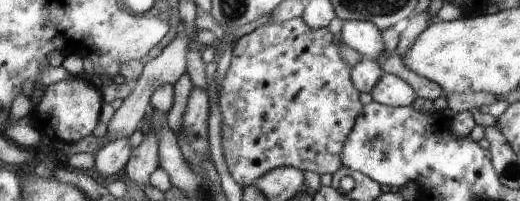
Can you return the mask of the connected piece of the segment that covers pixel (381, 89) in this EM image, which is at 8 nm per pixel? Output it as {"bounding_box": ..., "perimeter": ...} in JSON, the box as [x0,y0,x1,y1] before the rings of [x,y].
{"bounding_box":[371,72,417,107],"perimeter":[[[386,72],[373,86],[371,95],[377,103],[395,107],[410,105],[417,97],[414,89],[404,79]]]}

